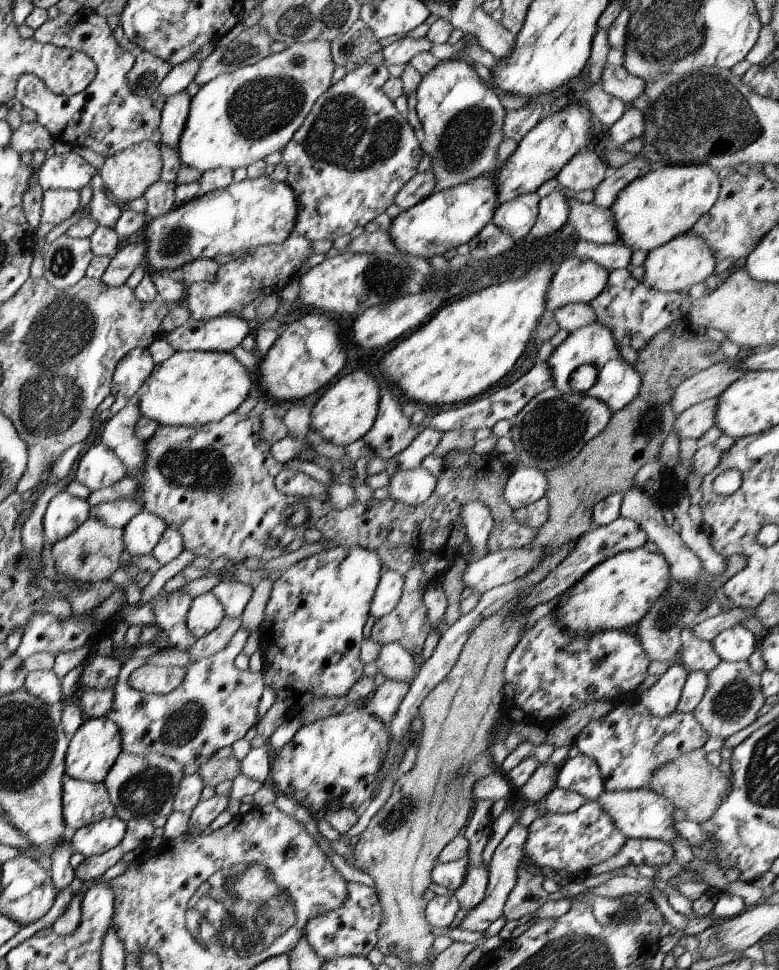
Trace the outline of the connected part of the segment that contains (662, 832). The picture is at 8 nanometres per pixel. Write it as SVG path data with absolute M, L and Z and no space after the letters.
M651 790L605 791L595 800L612 819L615 829L627 840L659 840L671 845L678 835L673 829L674 807Z

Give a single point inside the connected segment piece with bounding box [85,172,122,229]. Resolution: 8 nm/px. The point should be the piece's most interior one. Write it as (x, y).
(100, 209)

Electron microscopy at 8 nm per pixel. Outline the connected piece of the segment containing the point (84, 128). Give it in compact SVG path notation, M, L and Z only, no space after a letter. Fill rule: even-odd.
M91 9L80 10L73 16L59 12L53 20L43 22L34 31L32 39L36 44L83 52L96 67L96 76L87 88L69 97L52 94L34 75L18 77L14 89L15 100L35 112L37 122L54 140L68 143L77 150L89 147L105 158L144 141L159 143L160 112L153 108L149 97L132 92L126 75L133 67L134 57L119 48L107 26L106 18L97 16Z

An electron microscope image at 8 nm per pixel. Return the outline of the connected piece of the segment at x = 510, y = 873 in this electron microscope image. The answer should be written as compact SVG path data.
M516 819L513 825L507 830L505 837L497 844L493 852L491 861L488 865L488 884L485 890L483 900L479 902L476 908L465 914L462 922L458 925L468 931L484 931L490 924L502 916L502 909L509 895L509 892L515 887L518 878L518 865L522 862L524 855L524 845L528 836L527 827L521 826Z

